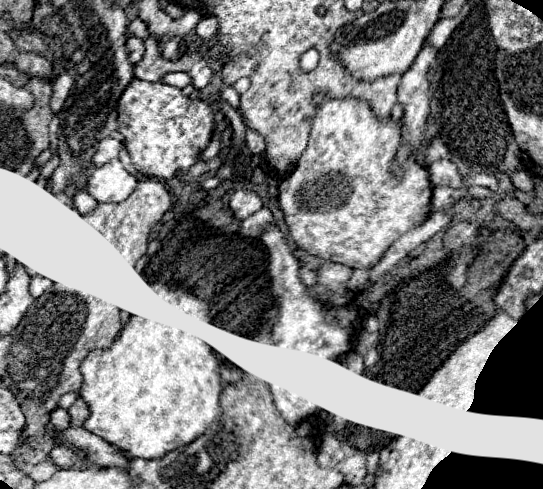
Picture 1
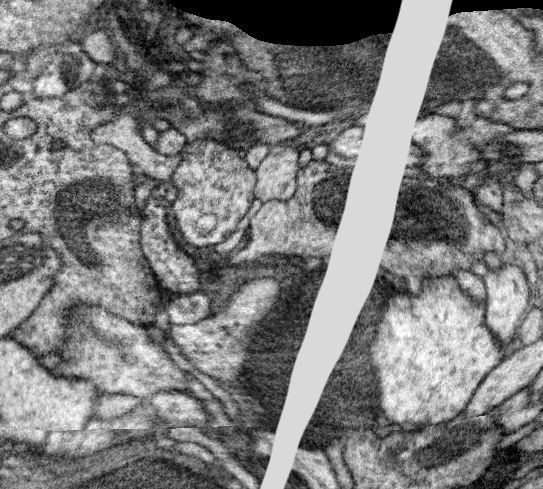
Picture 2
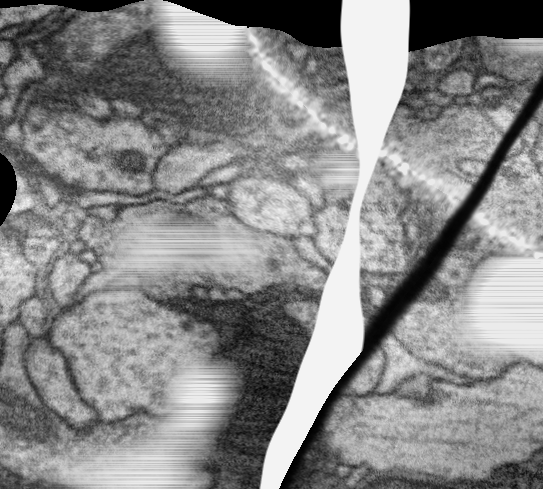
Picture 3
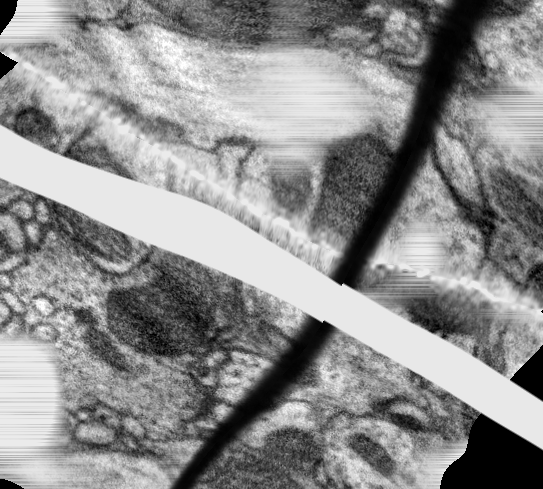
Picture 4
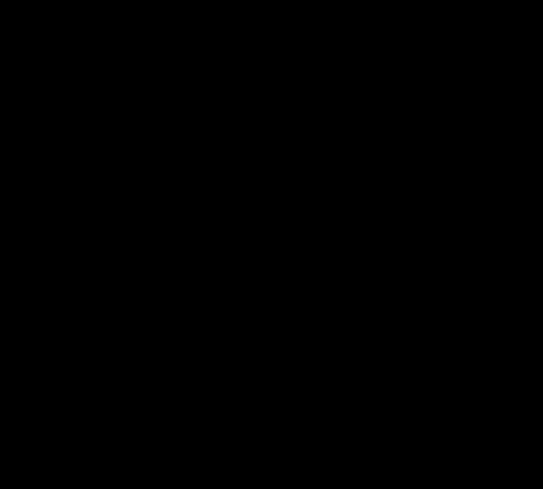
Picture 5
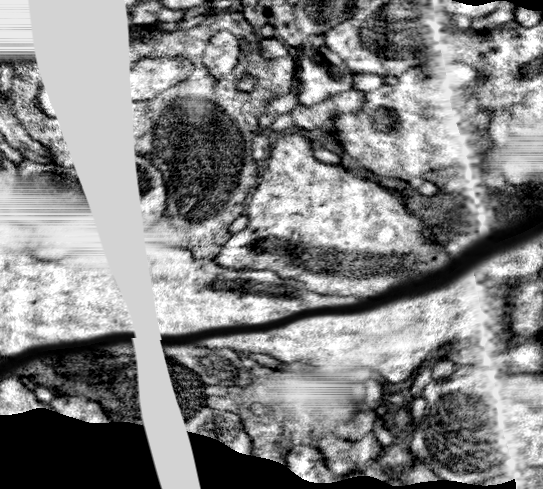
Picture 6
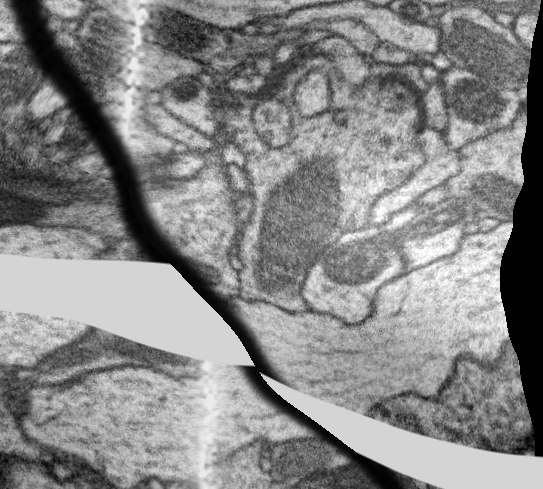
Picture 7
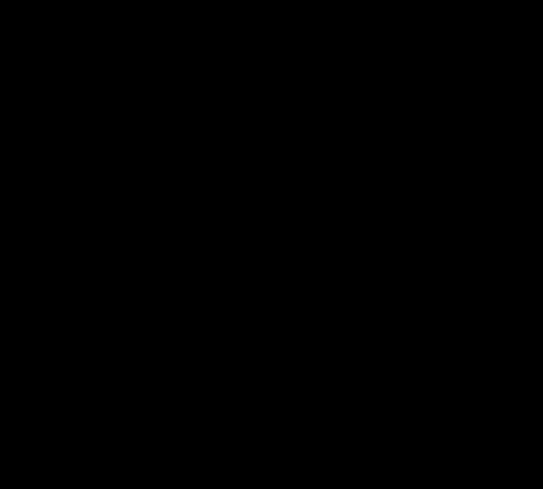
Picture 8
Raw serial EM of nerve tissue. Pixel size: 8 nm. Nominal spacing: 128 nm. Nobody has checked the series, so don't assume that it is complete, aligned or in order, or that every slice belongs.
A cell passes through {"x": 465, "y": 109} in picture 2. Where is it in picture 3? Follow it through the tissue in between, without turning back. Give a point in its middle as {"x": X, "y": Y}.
{"x": 93, "y": 104}

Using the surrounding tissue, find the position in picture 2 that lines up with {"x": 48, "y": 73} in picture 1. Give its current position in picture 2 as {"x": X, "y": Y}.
{"x": 214, "y": 62}

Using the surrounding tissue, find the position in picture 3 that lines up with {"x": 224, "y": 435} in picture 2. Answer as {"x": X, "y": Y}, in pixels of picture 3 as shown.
{"x": 321, "y": 448}

